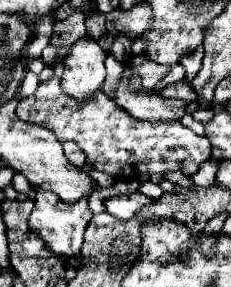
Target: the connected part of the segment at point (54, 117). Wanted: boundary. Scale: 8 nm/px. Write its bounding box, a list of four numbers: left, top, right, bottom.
[16,75,212,179]

